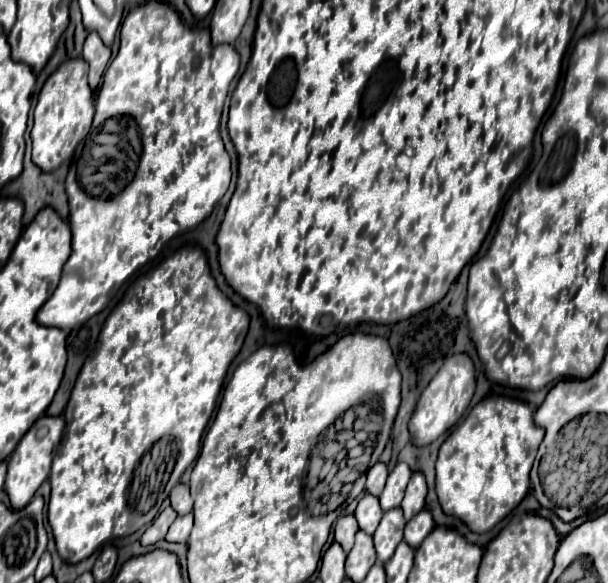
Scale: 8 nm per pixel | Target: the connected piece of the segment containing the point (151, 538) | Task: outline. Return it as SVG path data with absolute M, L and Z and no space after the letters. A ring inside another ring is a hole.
M168 506L168 508L164 508L156 518L154 518L154 522L146 528L146 532L142 534L142 538L140 538L140 544L142 546L150 546L150 544L156 544L158 540L162 540L164 536L166 536L166 532L168 532L168 528L170 528L170 524L176 520L176 512Z

